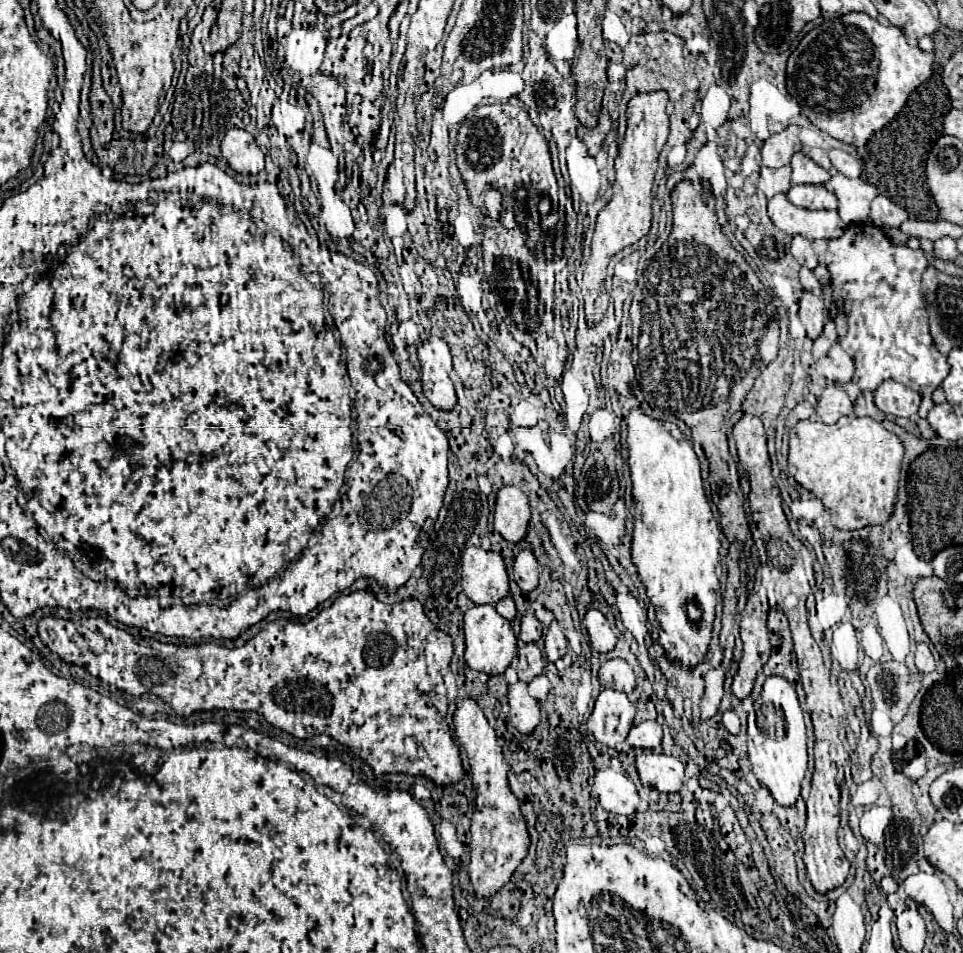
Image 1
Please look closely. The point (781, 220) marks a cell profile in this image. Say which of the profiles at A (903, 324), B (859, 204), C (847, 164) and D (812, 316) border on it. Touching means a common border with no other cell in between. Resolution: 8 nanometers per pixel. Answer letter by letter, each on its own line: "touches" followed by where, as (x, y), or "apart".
A: touches (840, 235)
B: touches (841, 218)
C: apart
D: apart

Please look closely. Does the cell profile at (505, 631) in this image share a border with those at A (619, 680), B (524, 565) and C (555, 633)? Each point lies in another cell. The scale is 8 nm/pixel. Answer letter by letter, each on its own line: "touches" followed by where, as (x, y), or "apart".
A: apart
B: apart
C: apart

